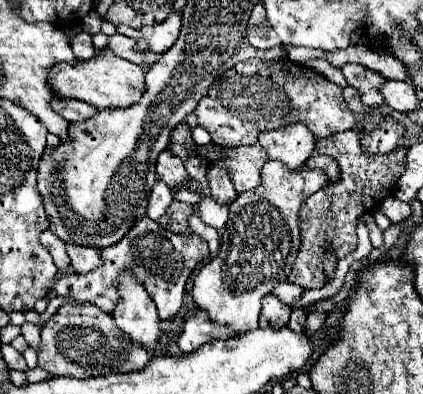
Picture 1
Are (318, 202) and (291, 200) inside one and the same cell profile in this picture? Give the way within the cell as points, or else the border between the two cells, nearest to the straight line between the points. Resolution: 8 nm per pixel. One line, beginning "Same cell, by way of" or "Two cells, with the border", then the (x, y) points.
Two cells, with the border (288, 280), (289, 272), (295, 262), (301, 244), (301, 207), (313, 193), (320, 191), (330, 180)

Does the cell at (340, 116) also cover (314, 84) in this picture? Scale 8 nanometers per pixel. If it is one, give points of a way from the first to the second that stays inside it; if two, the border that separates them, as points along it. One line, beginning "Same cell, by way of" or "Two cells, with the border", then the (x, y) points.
Same cell, by way of (323, 101)

